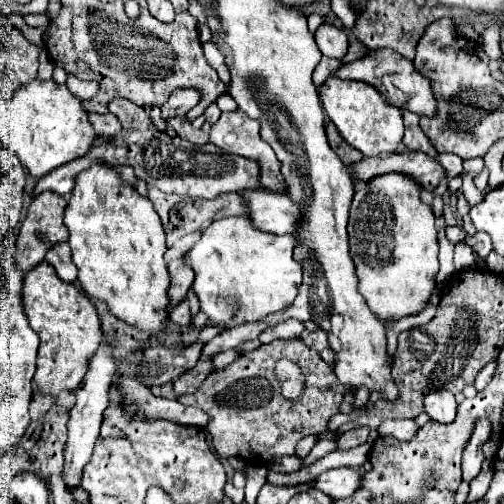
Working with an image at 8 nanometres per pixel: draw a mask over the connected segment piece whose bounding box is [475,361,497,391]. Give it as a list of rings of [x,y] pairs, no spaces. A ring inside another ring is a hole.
[[[491,361],[489,365],[485,365],[485,367],[479,371],[479,375],[477,375],[477,379],[475,379],[475,389],[477,389],[477,391],[483,391],[483,389],[491,383],[491,379],[493,379],[493,375],[495,375],[495,369],[497,369],[497,361]]]

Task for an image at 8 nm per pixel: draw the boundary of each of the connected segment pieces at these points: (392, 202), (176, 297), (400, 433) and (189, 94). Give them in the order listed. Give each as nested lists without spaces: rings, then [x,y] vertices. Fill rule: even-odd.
[[[385,173],[361,185],[353,195],[349,211],[351,257],[357,267],[361,295],[367,299],[369,307],[381,321],[401,319],[421,311],[435,289],[435,277],[439,271],[439,237],[433,209],[421,201],[421,191],[423,187],[413,177],[407,177],[405,173]]]
[[[181,257],[173,263],[169,263],[169,275],[171,275],[171,285],[169,285],[169,301],[171,303],[167,309],[171,311],[177,303],[181,303],[187,297],[187,291],[193,283],[193,271],[185,265],[185,261]]]
[[[387,419],[379,425],[379,435],[393,435],[401,441],[409,441],[417,435],[417,423],[415,419]]]
[[[177,89],[171,93],[171,97],[167,99],[167,103],[161,107],[163,111],[163,119],[171,117],[171,115],[185,115],[191,107],[195,107],[199,103],[199,93],[195,89]]]

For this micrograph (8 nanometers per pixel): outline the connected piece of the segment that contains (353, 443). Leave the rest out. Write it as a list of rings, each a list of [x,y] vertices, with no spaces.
[[[357,427],[357,429],[343,433],[337,443],[339,443],[339,449],[349,449],[349,447],[357,447],[365,443],[367,437],[369,437],[369,427]]]

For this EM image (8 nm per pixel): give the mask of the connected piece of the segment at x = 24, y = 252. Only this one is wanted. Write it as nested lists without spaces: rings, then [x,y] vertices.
[[[53,191],[39,193],[39,195],[33,199],[33,203],[31,203],[31,207],[29,207],[29,213],[27,213],[27,217],[25,217],[25,221],[23,221],[23,225],[21,225],[21,233],[19,233],[17,241],[15,241],[15,249],[17,249],[17,251],[15,251],[15,255],[13,255],[13,261],[15,261],[17,265],[21,265],[23,271],[29,271],[29,269],[33,269],[37,263],[41,263],[43,257],[45,257],[45,253],[47,253],[53,245],[57,245],[57,243],[69,239],[69,231],[65,229],[65,223],[61,221],[63,209],[65,209],[65,199],[63,199],[61,195],[57,195],[57,193],[53,193]]]

